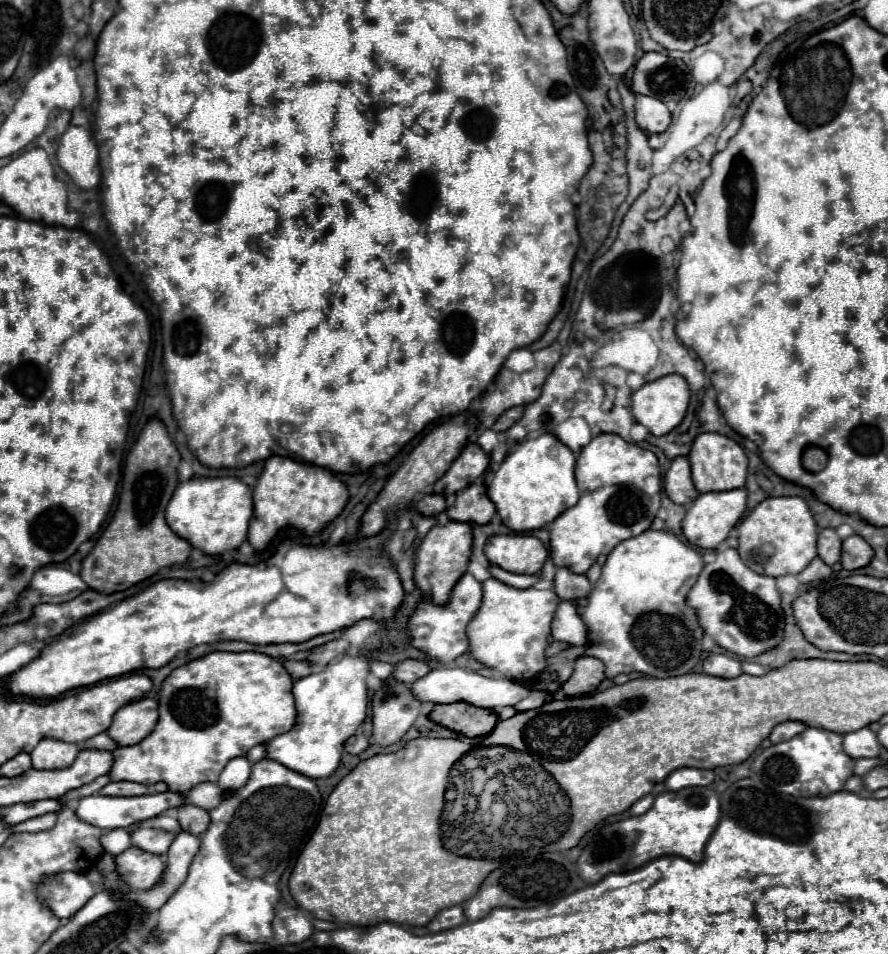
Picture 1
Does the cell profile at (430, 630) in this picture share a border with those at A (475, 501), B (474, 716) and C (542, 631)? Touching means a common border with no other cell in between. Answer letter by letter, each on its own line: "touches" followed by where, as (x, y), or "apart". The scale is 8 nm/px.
A: apart
B: apart
C: touches (473, 617)

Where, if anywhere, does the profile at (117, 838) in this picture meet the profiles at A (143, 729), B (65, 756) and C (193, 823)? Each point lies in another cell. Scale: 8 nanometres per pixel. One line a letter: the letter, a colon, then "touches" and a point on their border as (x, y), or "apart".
A: apart
B: apart
C: apart

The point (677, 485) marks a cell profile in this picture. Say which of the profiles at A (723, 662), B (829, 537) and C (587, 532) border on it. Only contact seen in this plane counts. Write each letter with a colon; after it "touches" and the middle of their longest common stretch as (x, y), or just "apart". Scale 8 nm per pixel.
A: apart
B: apart
C: touches (662, 479)

